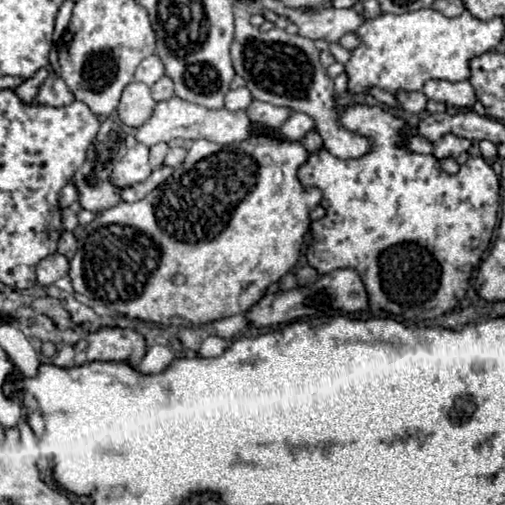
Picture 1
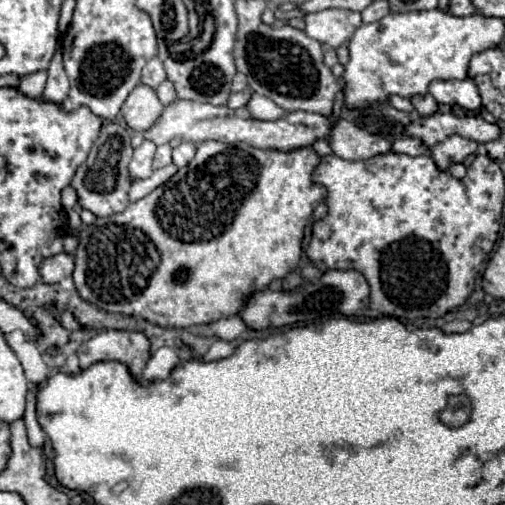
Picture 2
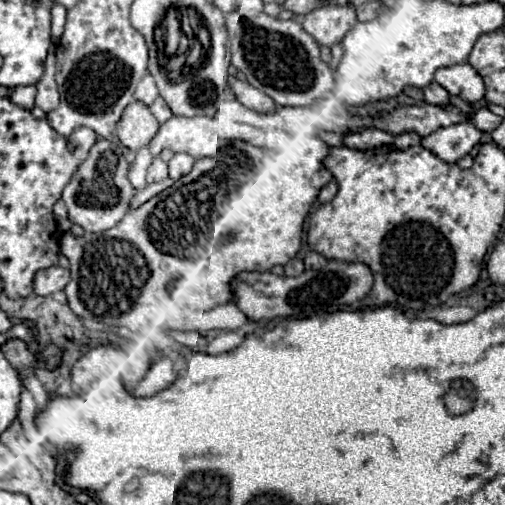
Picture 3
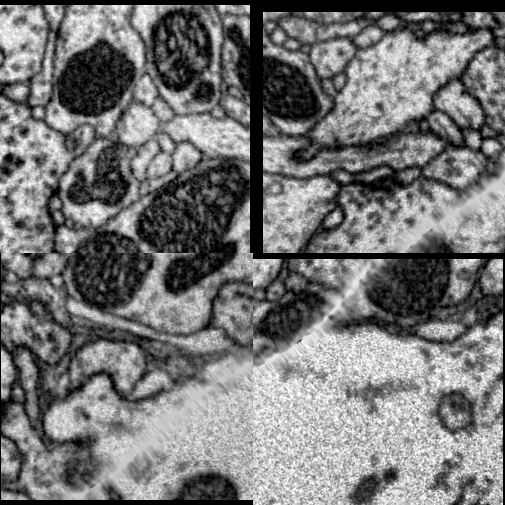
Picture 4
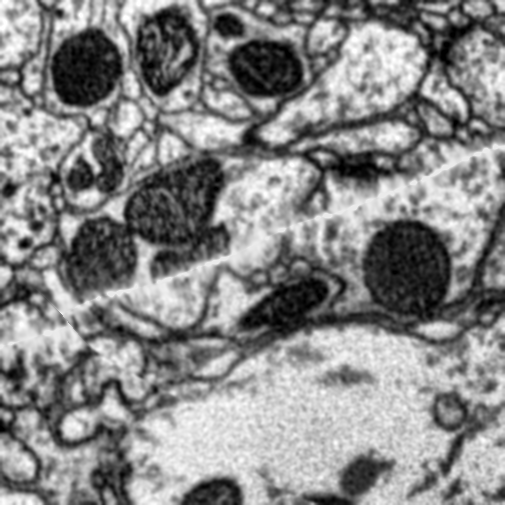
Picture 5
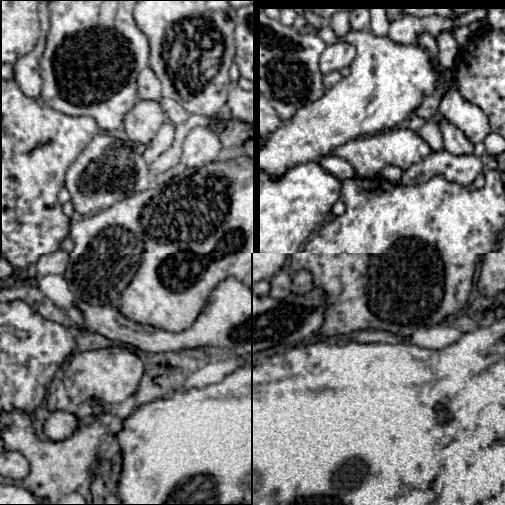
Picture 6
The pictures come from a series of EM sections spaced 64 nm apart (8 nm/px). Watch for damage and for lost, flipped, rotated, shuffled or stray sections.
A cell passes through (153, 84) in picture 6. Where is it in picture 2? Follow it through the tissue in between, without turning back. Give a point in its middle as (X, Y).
(154, 74)

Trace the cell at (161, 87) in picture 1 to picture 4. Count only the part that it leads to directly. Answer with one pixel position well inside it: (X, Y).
(164, 112)

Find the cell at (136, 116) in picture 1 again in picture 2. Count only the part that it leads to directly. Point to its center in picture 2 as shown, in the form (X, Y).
(142, 109)

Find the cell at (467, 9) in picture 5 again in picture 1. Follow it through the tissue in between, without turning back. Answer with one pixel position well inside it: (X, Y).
(448, 4)

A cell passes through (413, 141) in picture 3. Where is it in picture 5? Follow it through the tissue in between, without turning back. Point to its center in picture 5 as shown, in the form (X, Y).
(382, 162)

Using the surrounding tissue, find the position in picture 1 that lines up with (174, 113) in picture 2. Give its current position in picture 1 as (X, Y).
(168, 114)

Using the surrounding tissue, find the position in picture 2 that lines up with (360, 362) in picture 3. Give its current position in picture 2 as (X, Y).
(355, 375)

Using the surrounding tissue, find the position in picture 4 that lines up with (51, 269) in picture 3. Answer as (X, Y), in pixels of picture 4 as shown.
(49, 253)

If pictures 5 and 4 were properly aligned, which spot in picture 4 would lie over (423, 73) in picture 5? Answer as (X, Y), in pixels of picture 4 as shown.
(436, 88)

